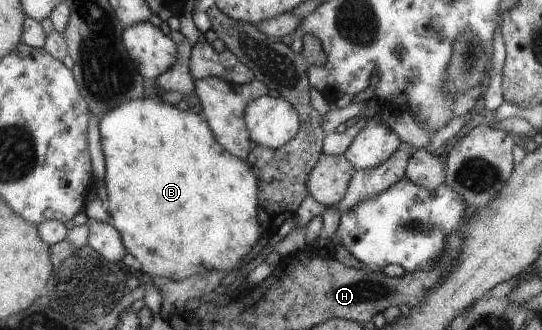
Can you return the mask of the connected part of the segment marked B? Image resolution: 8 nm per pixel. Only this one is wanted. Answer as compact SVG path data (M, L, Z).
M144 97L143 99L131 99L119 103L119 107L113 107L105 111L98 119L99 141L104 155L104 183L107 190L107 209L109 223L118 231L121 241L128 253L133 255L137 269L147 273L151 277L160 277L177 281L191 277L192 275L203 275L207 271L221 271L229 273L229 269L237 267L241 259L253 249L261 231L257 223L257 179L253 177L253 171L249 171L246 160L237 159L231 153L219 145L203 117L188 110L179 111L174 106L163 103L157 97Z

